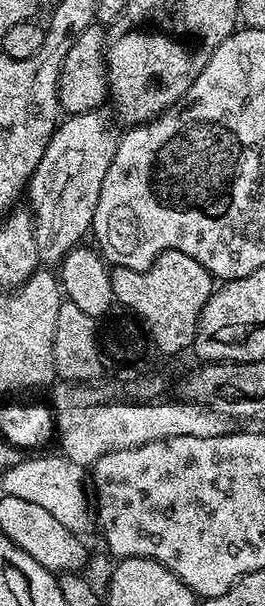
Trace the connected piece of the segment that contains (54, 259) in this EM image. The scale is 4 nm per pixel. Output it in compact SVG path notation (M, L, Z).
M101 110L85 111L79 115L66 115L58 124L58 128L52 133L52 137L48 141L48 145L44 149L44 157L40 157L40 165L36 165L36 173L32 173L30 182L28 184L28 199L30 195L29 210L34 216L34 236L36 237L36 249L38 250L39 260L46 265L61 264L62 258L76 246L83 242L82 234L89 232L94 225L94 214L96 213L96 205L100 197L100 189L104 185L104 177L108 173L108 165L112 165L112 157L116 157L116 149L118 148L118 141L120 138L119 132L114 132L114 127L108 120L102 116Z

